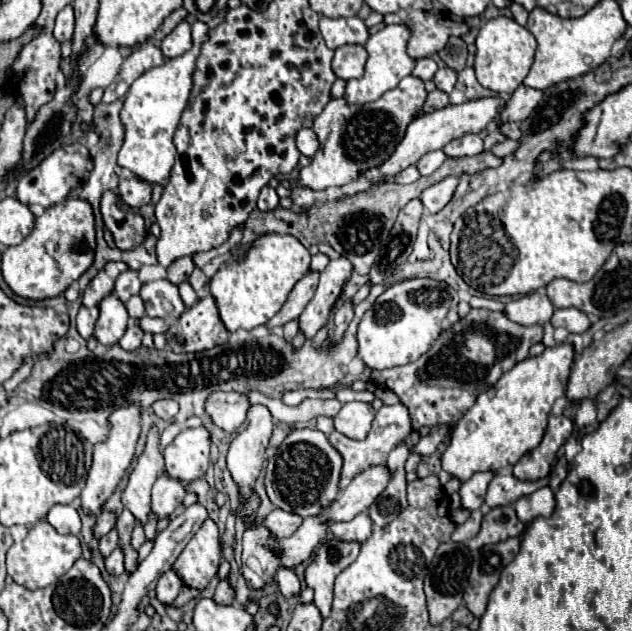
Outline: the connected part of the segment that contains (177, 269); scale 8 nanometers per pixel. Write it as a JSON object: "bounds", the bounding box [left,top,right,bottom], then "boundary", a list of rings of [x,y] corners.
{"bounds":[167,256,195,284],"boundary":[[[183,256],[183,258],[177,258],[169,268],[167,268],[167,280],[171,280],[173,284],[181,284],[189,278],[189,274],[193,272],[195,264],[191,260],[191,256]]]}

